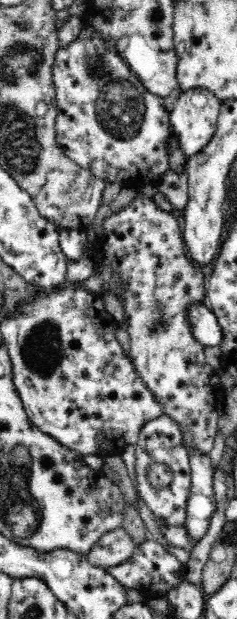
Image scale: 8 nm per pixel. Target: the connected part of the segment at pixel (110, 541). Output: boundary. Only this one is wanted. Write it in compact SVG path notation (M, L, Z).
M118 528L106 533L88 553L86 559L94 567L116 567L128 561L135 549L132 537L126 533L124 528Z

